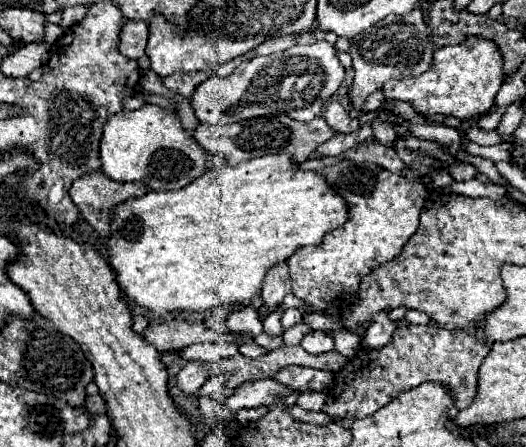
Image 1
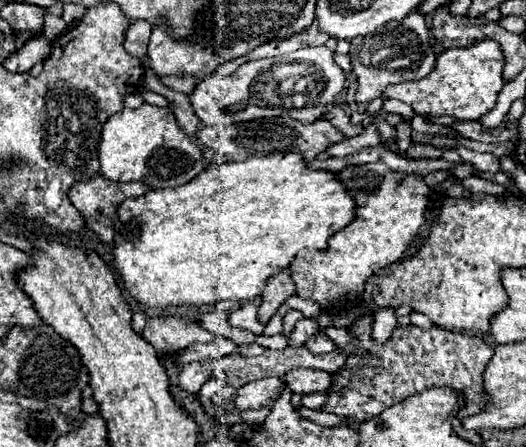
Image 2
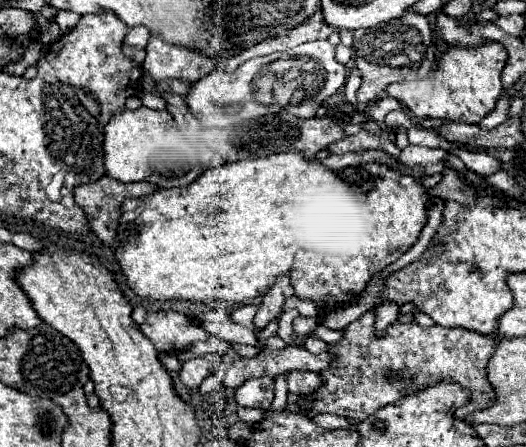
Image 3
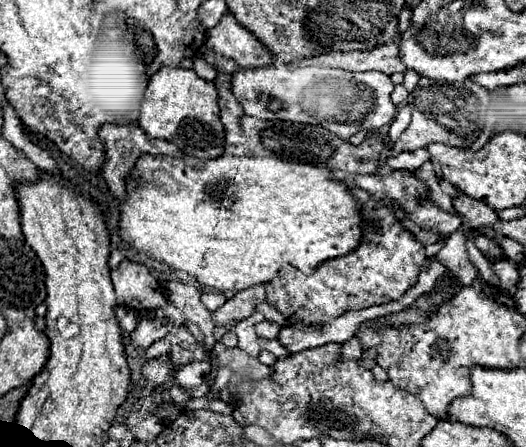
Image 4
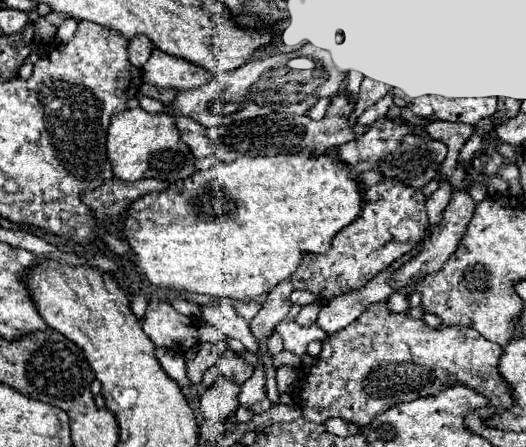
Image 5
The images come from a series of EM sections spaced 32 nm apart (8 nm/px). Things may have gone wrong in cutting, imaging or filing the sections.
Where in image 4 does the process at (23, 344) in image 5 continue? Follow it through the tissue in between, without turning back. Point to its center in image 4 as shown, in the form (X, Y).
(5, 272)

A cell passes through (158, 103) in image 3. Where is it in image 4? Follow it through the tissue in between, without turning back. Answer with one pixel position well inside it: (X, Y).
(205, 71)

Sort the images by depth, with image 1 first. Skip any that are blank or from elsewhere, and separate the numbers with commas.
1, 2, 3, 4, 5

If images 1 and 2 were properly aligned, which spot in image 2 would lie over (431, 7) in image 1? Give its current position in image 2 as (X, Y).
(431, 9)

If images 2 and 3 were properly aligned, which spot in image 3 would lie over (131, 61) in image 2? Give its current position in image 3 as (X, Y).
(129, 64)

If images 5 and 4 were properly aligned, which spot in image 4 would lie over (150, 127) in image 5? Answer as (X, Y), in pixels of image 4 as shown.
(193, 93)

